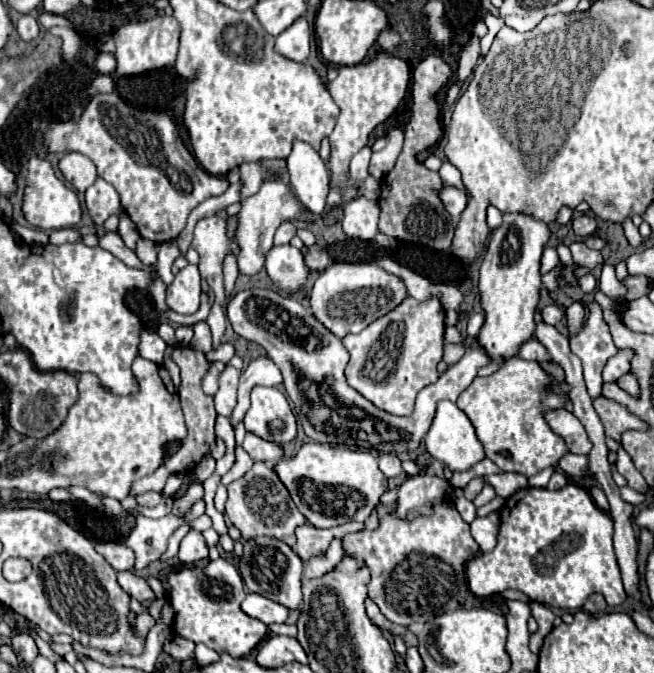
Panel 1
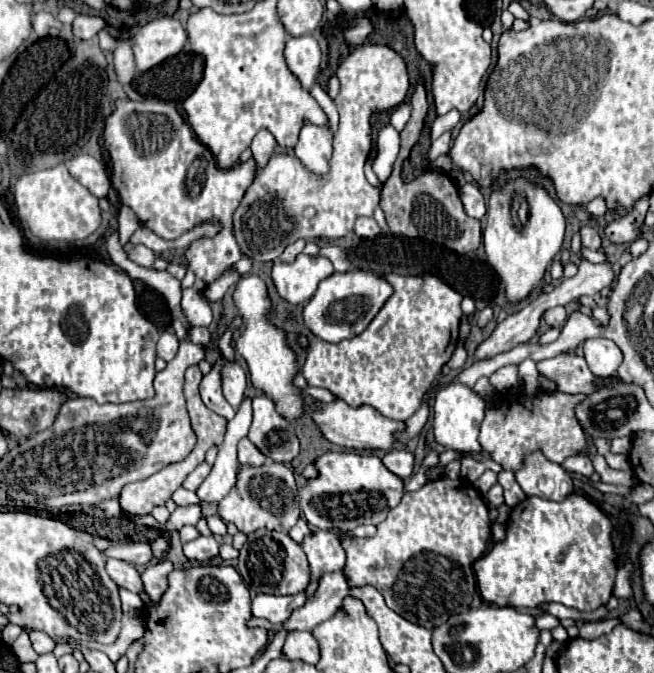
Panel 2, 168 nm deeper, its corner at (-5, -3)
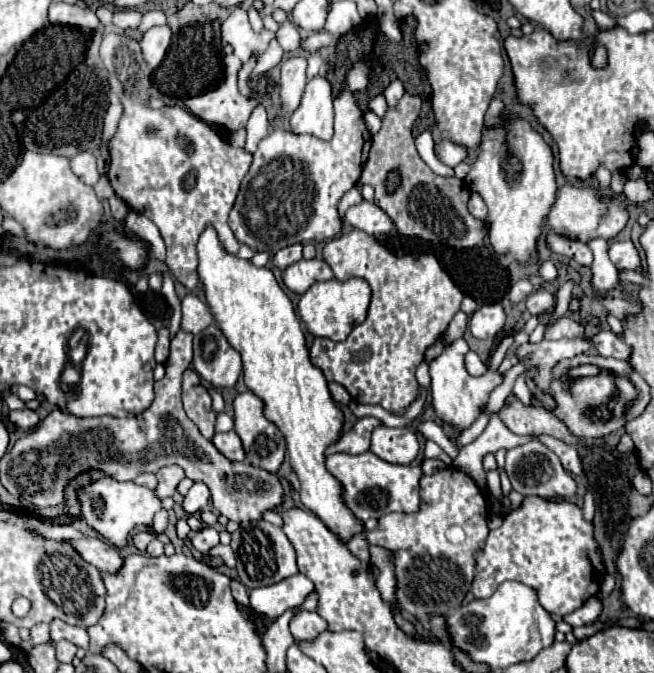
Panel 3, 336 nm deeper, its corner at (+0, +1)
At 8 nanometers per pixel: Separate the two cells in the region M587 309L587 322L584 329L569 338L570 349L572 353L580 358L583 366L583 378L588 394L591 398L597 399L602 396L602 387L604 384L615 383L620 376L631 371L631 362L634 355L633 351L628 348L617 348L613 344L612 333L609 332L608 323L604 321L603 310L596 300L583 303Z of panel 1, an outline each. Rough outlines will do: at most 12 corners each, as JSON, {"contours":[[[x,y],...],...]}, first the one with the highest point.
{"contours":[[[596,300],[569,338],[588,394],[602,396],[603,368],[619,348]],[[620,348],[603,368],[603,383],[631,371],[634,353]]]}

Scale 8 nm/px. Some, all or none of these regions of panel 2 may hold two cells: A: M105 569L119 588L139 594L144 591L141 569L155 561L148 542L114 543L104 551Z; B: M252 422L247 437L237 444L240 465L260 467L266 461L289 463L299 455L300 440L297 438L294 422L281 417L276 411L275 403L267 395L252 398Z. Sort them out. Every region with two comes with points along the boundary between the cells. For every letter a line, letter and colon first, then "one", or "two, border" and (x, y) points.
A: two, border (106, 557), (121, 558), (139, 567)
B: two, border (246, 437), (257, 449), (268, 460)

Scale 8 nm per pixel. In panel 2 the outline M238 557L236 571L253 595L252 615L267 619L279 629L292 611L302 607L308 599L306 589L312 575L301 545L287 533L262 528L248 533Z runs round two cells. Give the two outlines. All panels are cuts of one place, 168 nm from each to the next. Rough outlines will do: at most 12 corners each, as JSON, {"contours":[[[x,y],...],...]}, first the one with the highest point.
{"contours":[[[248,533],[236,571],[251,595],[296,595],[312,575],[287,533]],[[306,591],[296,595],[259,593],[252,615],[276,629],[302,607]]]}

